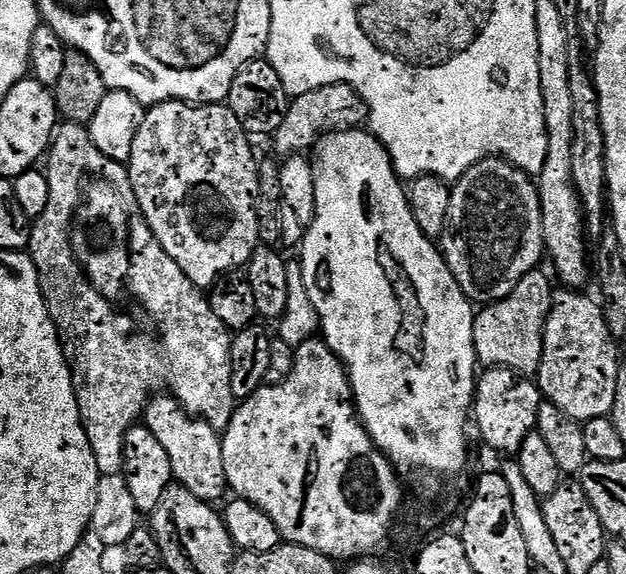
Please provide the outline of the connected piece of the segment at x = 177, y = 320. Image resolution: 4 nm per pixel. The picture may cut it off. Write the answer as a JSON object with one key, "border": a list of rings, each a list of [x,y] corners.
{"border":[[[63,121],[55,130],[54,141],[50,143],[50,149],[45,155],[44,173],[48,180],[48,205],[44,208],[44,212],[40,212],[38,218],[33,219],[28,253],[38,273],[46,307],[52,316],[55,328],[58,329],[62,350],[66,353],[66,362],[70,366],[70,375],[74,381],[84,432],[88,436],[88,444],[92,444],[99,475],[116,474],[121,471],[122,446],[126,443],[126,433],[145,415],[147,404],[159,392],[169,392],[188,413],[201,418],[212,429],[219,432],[226,431],[236,409],[230,363],[232,331],[224,325],[220,316],[216,316],[216,312],[212,312],[209,297],[200,287],[192,284],[192,280],[188,280],[188,276],[180,272],[180,264],[176,264],[176,260],[172,260],[172,256],[164,252],[160,240],[156,240],[145,218],[138,216],[130,223],[128,290],[146,305],[147,312],[154,317],[154,322],[162,333],[159,342],[146,334],[133,334],[130,331],[129,320],[114,311],[115,303],[90,283],[89,278],[82,273],[82,265],[74,256],[72,227],[76,222],[80,191],[84,183],[91,176],[101,175],[105,181],[114,186],[126,188],[130,184],[129,169],[123,163],[113,162],[111,158],[104,156],[104,152],[100,152],[94,141],[90,139],[90,131],[86,126]]]}

